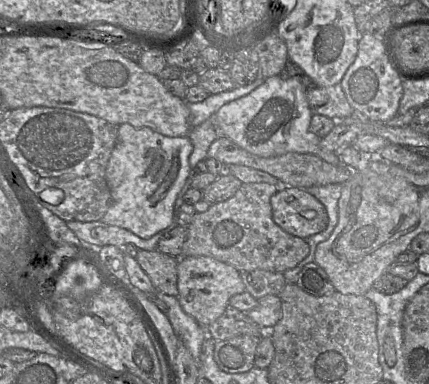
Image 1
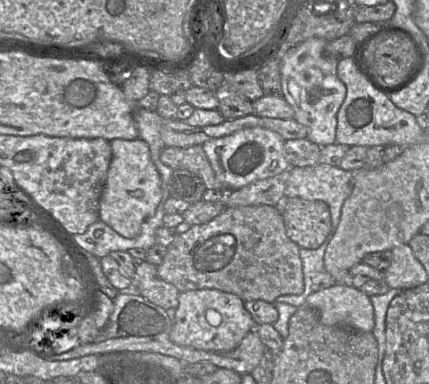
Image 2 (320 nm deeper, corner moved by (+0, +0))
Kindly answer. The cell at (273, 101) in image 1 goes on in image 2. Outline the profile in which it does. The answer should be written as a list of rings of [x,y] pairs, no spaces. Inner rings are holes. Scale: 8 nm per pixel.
[[[262,127],[241,129],[233,134],[202,144],[217,179],[227,190],[242,188],[254,181],[273,177],[290,168],[284,156],[285,140]]]

